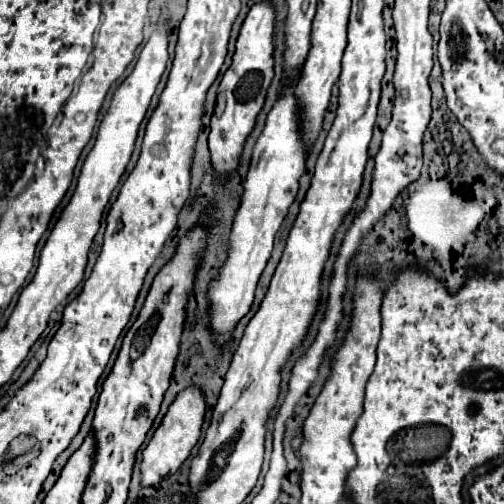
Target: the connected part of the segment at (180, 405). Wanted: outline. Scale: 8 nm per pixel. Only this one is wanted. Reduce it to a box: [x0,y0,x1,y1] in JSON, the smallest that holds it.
[142,385,206,485]

